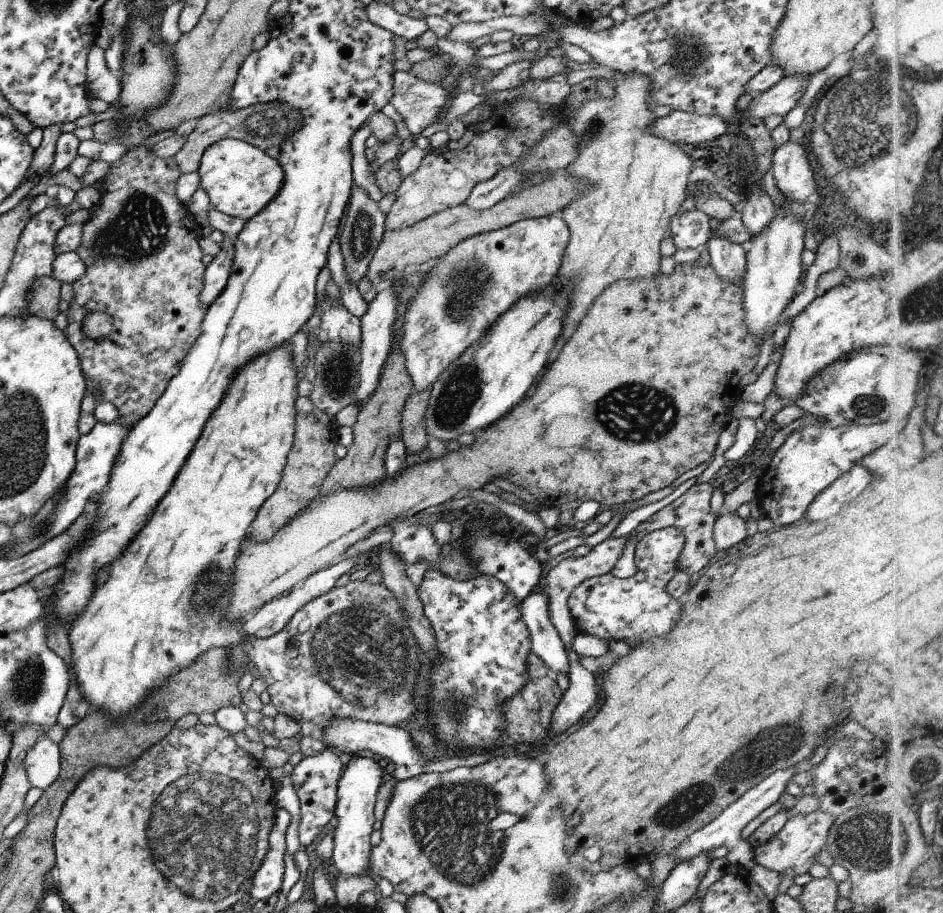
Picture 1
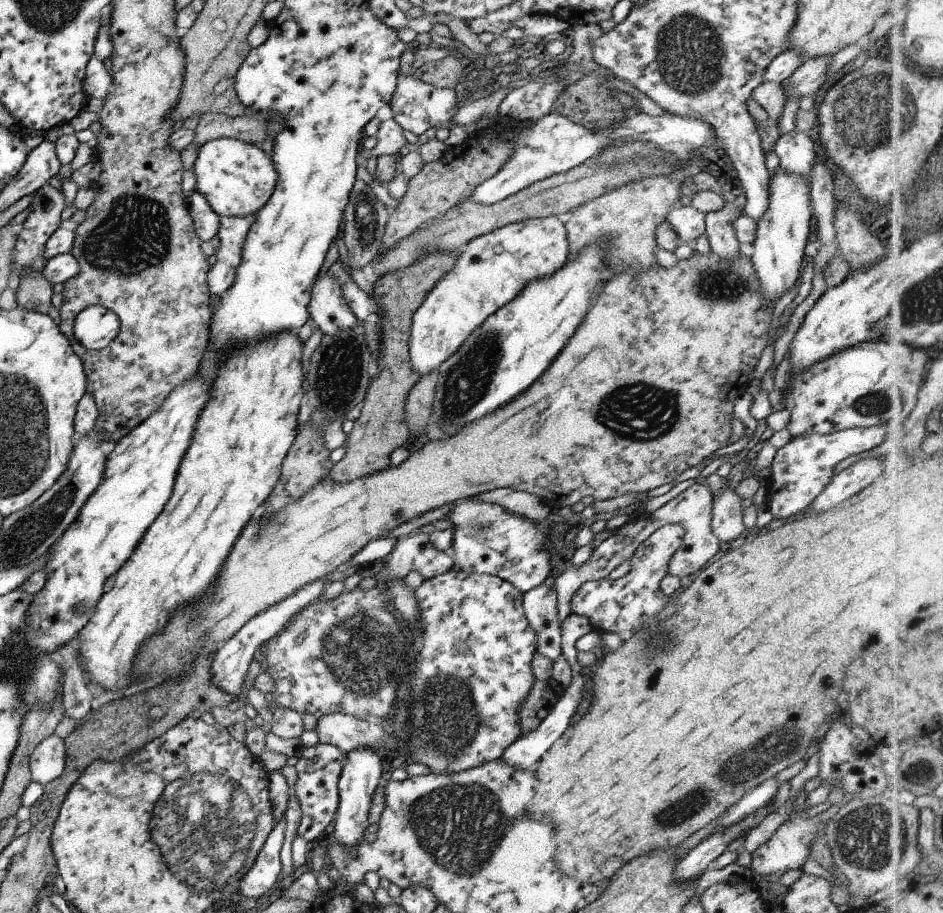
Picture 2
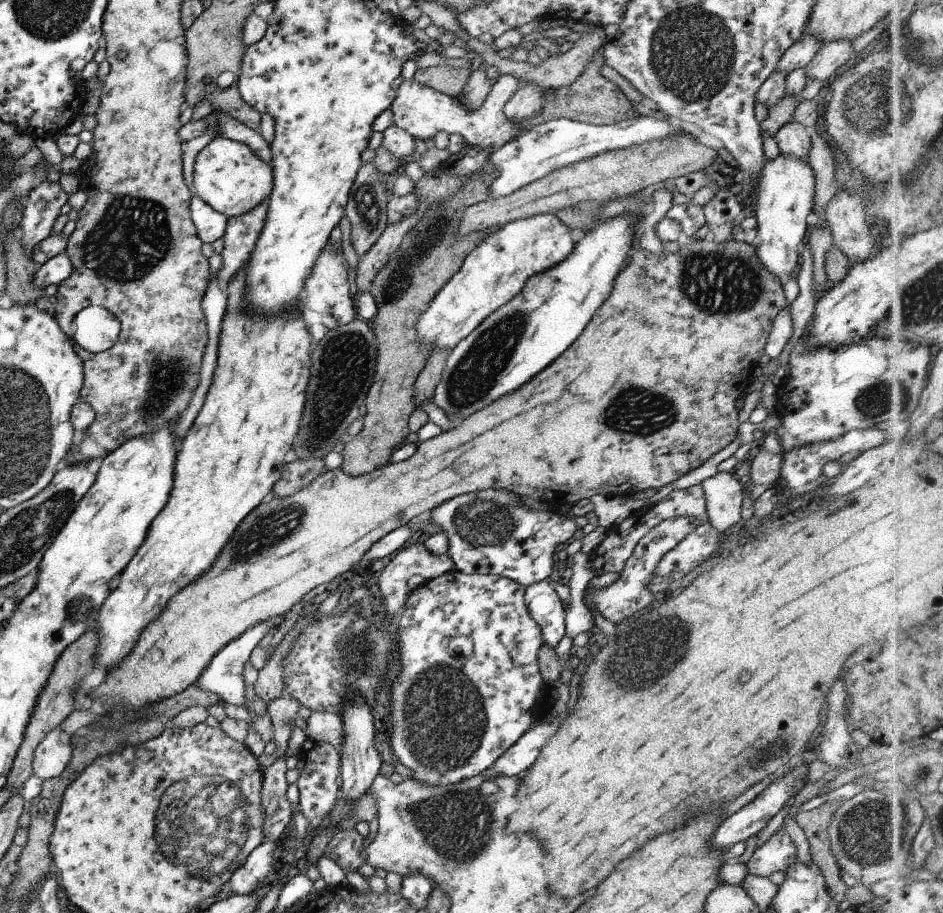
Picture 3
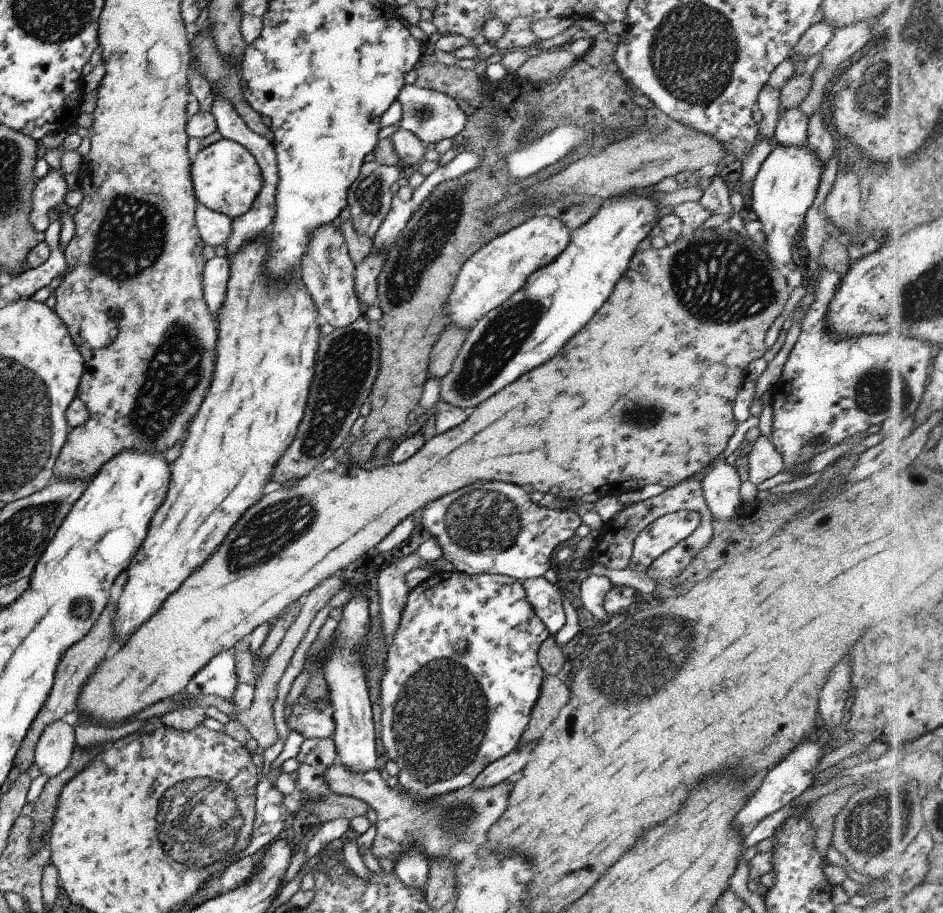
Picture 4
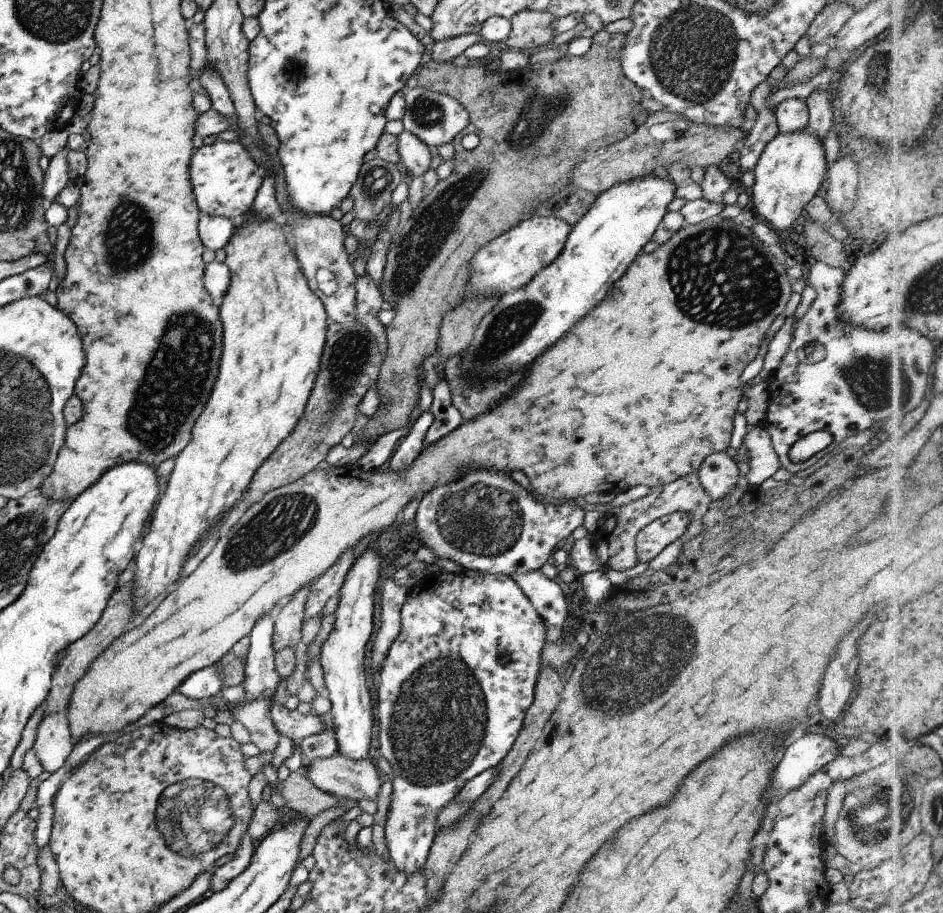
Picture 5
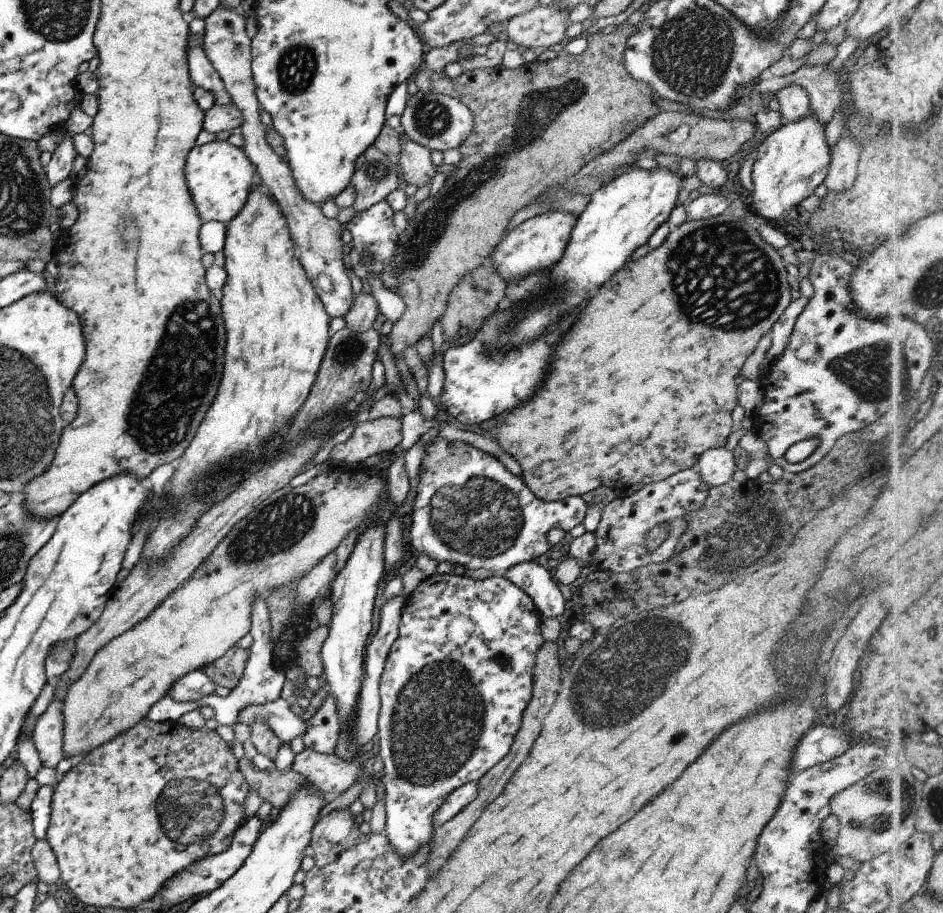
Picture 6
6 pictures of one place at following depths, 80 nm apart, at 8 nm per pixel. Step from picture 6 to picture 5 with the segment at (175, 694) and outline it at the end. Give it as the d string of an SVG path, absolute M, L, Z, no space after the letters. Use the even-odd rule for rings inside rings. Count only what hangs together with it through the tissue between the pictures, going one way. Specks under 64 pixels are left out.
M215 662L211 666L189 674L179 684L176 692L187 696L187 698L199 700L219 695L221 686L223 686L223 682L221 682L221 674L219 674L219 662Z

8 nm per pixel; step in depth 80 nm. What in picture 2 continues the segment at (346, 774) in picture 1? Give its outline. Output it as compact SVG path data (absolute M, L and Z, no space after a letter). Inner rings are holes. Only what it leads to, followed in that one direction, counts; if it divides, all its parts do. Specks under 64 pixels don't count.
M369 746L365 748L353 748L345 753L345 764L341 768L336 785L338 802L335 812L335 827L332 834L333 840L338 840L339 846L345 850L349 858L353 858L353 850L364 841L363 834L369 826L369 808L373 792L379 786L381 780L382 757L378 752L373 752Z

